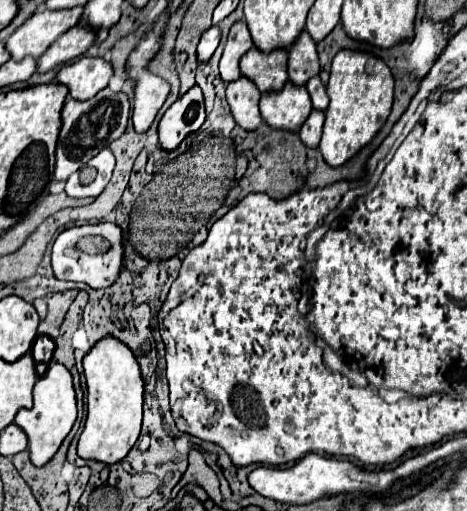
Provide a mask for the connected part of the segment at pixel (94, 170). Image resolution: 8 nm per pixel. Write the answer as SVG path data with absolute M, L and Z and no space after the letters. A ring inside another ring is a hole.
M104 147L96 157L92 157L86 167L78 173L70 175L66 181L66 195L80 199L80 197L98 197L106 183L110 181L114 171L114 155L108 147Z

